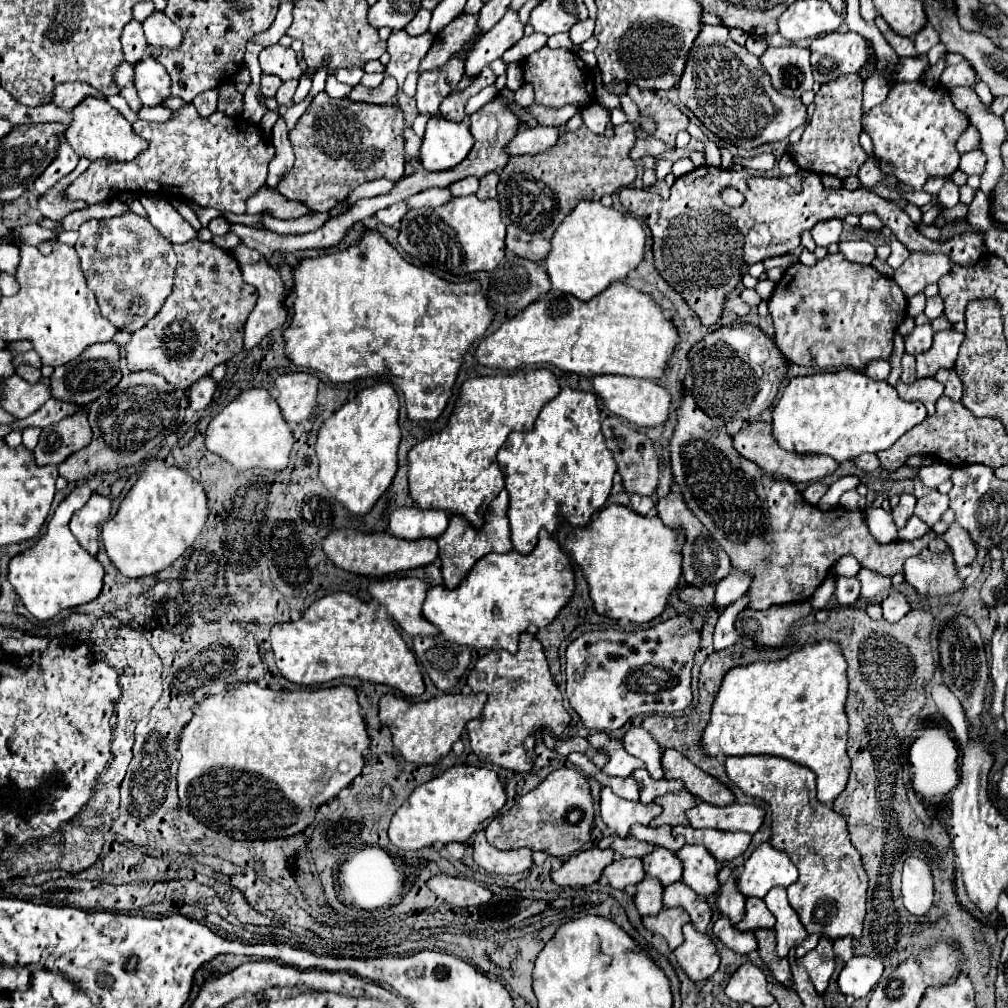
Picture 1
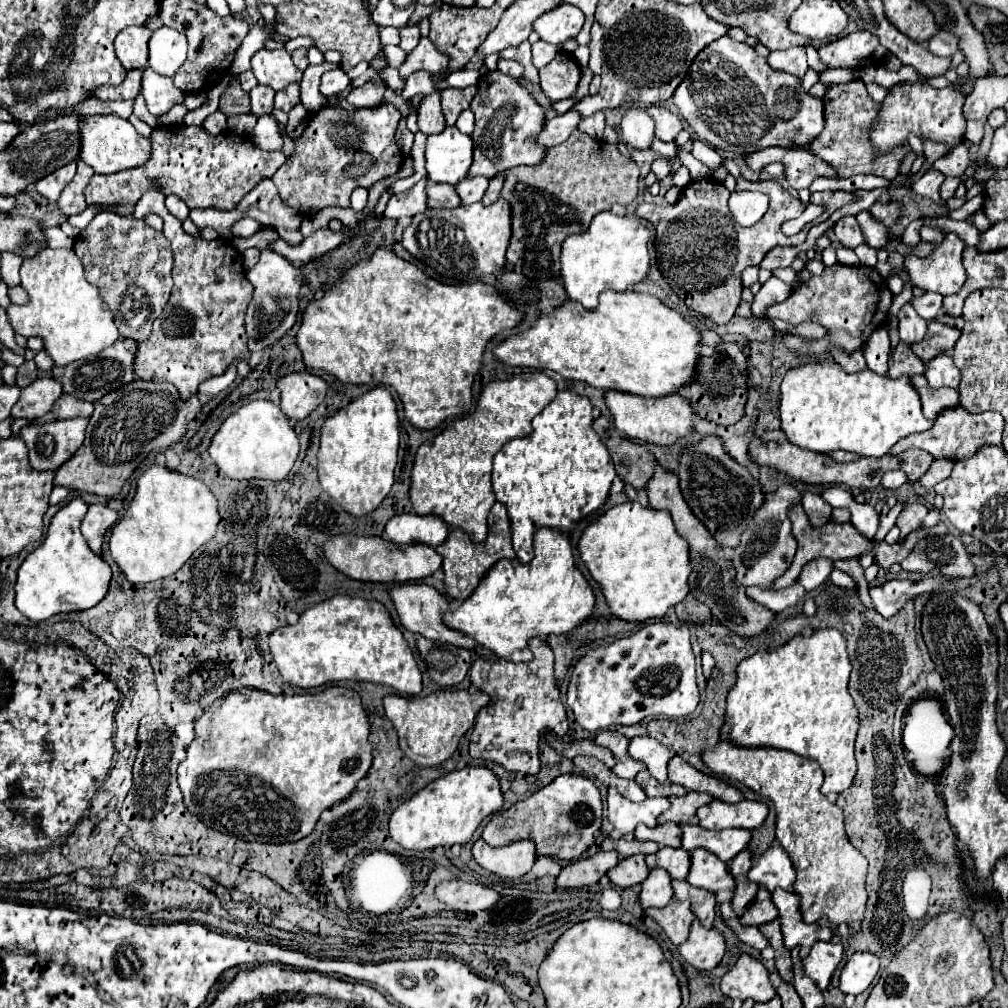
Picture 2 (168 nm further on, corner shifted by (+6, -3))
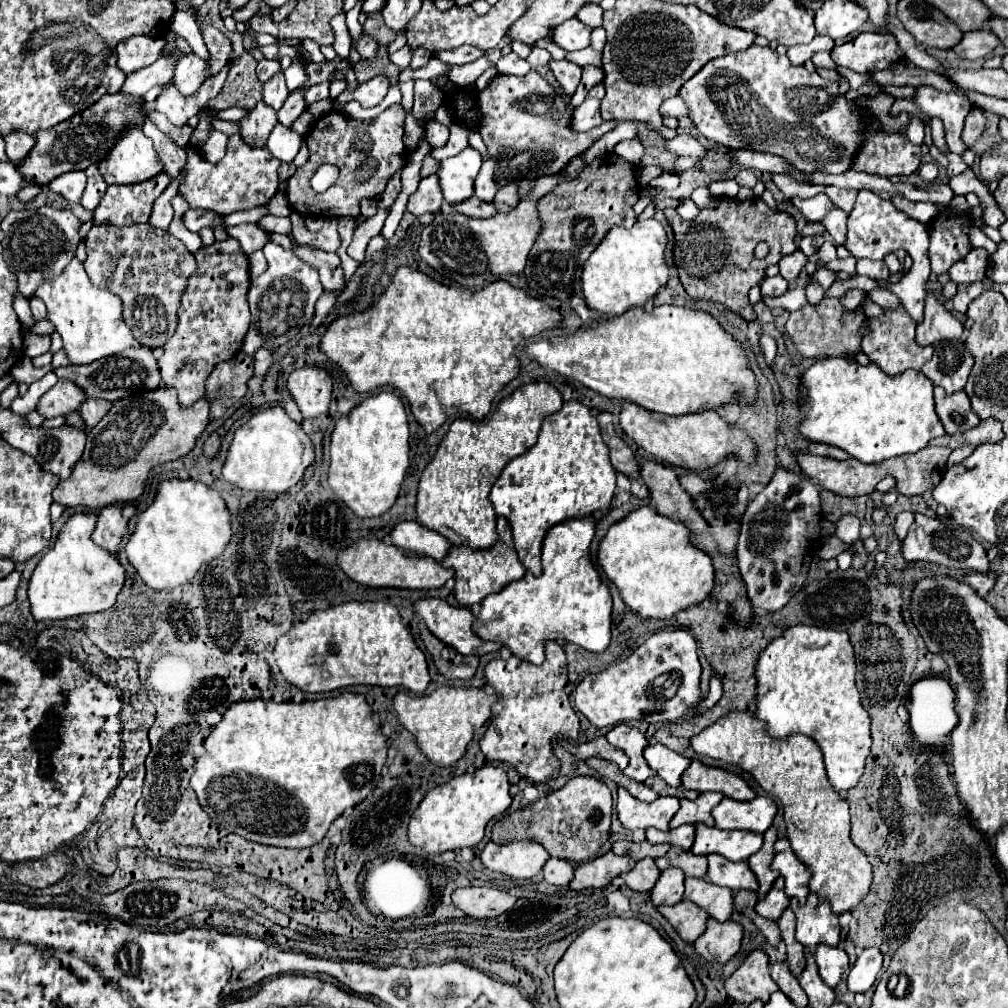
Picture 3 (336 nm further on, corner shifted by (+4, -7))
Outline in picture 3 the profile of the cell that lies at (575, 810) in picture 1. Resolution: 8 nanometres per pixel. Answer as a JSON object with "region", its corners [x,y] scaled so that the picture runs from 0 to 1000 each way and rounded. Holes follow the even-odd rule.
{"region":[[[572,770],[557,784],[535,792],[519,804],[507,806],[489,819],[489,835],[503,837],[511,833],[527,833],[537,837],[547,849],[564,855],[582,855],[602,835],[608,810],[608,788],[604,780],[588,770]]]}

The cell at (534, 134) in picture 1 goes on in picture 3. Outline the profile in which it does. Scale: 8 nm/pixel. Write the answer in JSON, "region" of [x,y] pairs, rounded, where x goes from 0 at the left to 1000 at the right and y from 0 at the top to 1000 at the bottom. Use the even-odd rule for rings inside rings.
{"region":[[[582,97],[576,105],[572,105],[572,107],[570,107],[566,127],[570,127],[572,131],[582,131],[582,129],[586,129],[586,127],[594,125],[594,123],[598,121],[598,119],[596,119],[594,105],[596,105],[596,101],[594,101],[594,99]]]}

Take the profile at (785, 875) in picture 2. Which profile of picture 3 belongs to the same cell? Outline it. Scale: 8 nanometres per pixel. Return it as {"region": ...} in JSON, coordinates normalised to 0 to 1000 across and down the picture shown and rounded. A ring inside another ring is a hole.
{"region":[[[785,841],[771,845],[765,861],[773,863],[775,869],[779,869],[779,885],[785,891],[791,891],[795,897],[801,895],[805,863],[791,851],[791,847]]]}

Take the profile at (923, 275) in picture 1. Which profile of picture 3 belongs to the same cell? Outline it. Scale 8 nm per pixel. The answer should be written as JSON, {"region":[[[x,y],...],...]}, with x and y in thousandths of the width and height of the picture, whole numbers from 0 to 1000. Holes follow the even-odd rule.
{"region":[[[965,246],[955,258],[951,258],[951,262],[945,262],[941,268],[941,274],[945,280],[953,282],[953,280],[969,280],[975,278],[979,274],[981,268],[981,252],[977,246]]]}

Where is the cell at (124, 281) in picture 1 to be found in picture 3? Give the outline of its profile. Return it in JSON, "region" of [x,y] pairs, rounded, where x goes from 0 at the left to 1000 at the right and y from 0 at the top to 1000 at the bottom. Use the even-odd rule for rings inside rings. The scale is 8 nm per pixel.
{"region":[[[132,222],[132,224],[92,224],[86,230],[84,236],[86,244],[86,260],[84,260],[84,270],[90,276],[90,280],[98,286],[104,286],[112,292],[116,292],[122,298],[122,308],[124,308],[124,317],[130,323],[134,337],[142,343],[148,345],[160,345],[176,325],[176,308],[180,302],[180,294],[186,288],[186,278],[193,272],[195,260],[193,254],[184,246],[180,238],[170,234],[166,228],[152,226],[150,222]]]}

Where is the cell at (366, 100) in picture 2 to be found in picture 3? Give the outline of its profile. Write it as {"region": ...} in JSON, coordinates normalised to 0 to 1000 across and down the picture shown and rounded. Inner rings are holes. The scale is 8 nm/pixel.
{"region":[[[372,75],[362,83],[356,83],[354,89],[350,91],[343,90],[330,99],[330,104],[341,103],[347,99],[358,101],[360,107],[370,107],[374,105],[386,87],[386,77],[384,75]]]}

